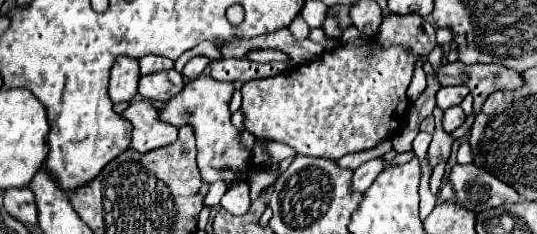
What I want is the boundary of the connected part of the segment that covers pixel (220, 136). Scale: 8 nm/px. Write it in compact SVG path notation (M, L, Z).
M199 76L189 80L185 88L169 100L169 104L161 110L161 118L181 128L183 124L191 124L195 128L197 138L197 164L201 170L204 182L211 185L217 180L227 182L229 189L239 180L247 180L247 166L251 164L251 152L241 148L239 130L231 124L229 114L229 100L233 96L231 82L219 82L211 76Z

